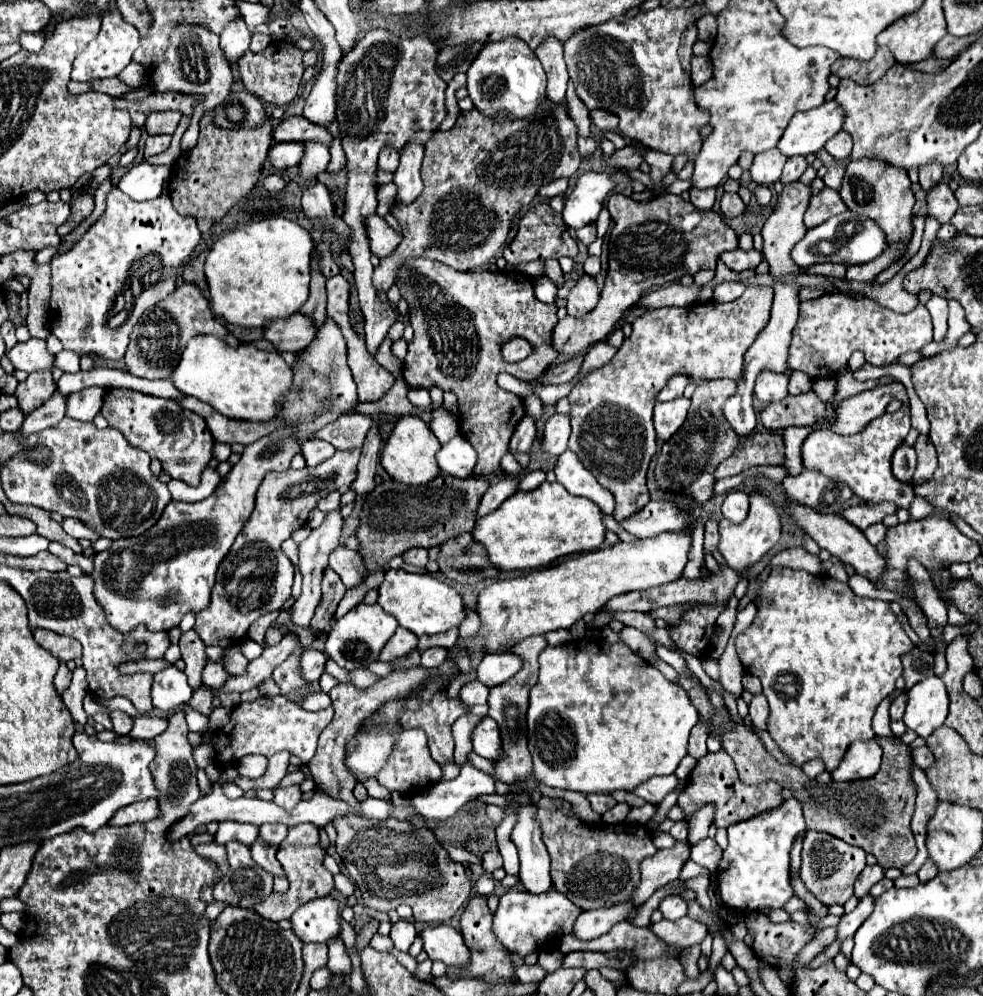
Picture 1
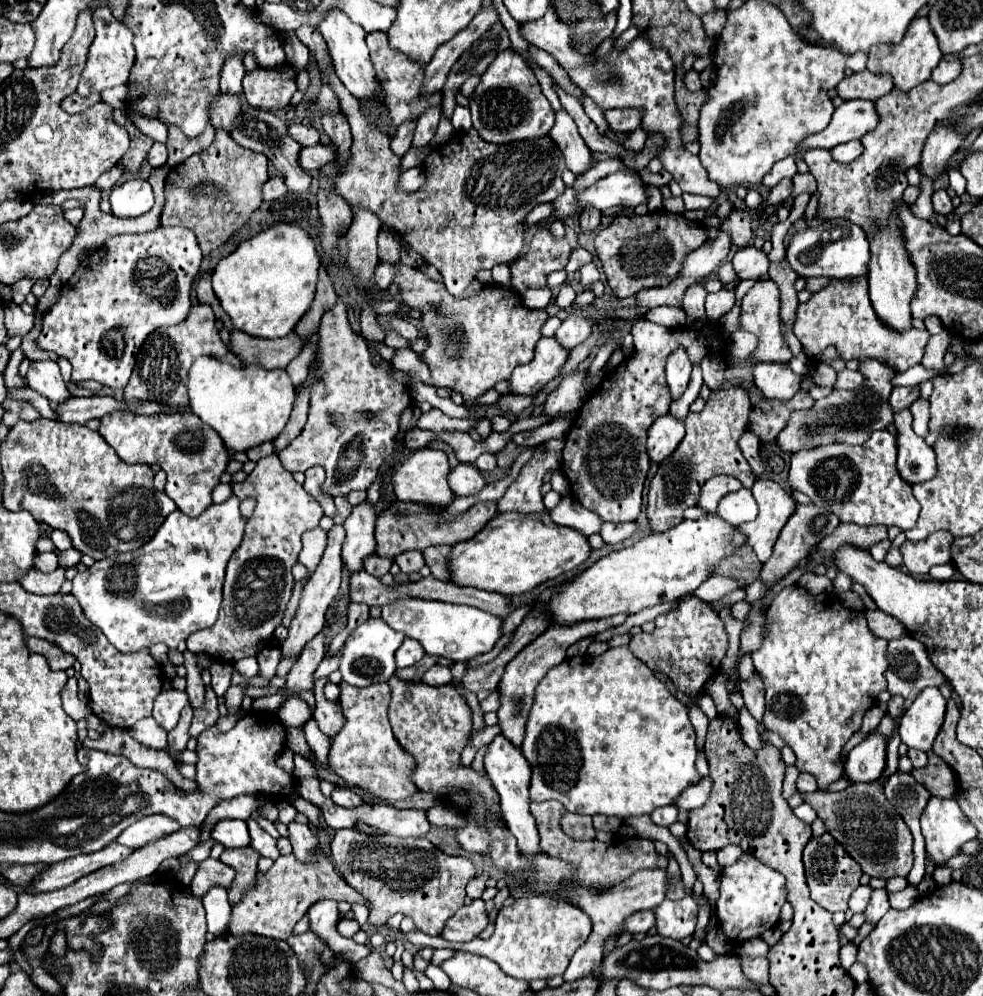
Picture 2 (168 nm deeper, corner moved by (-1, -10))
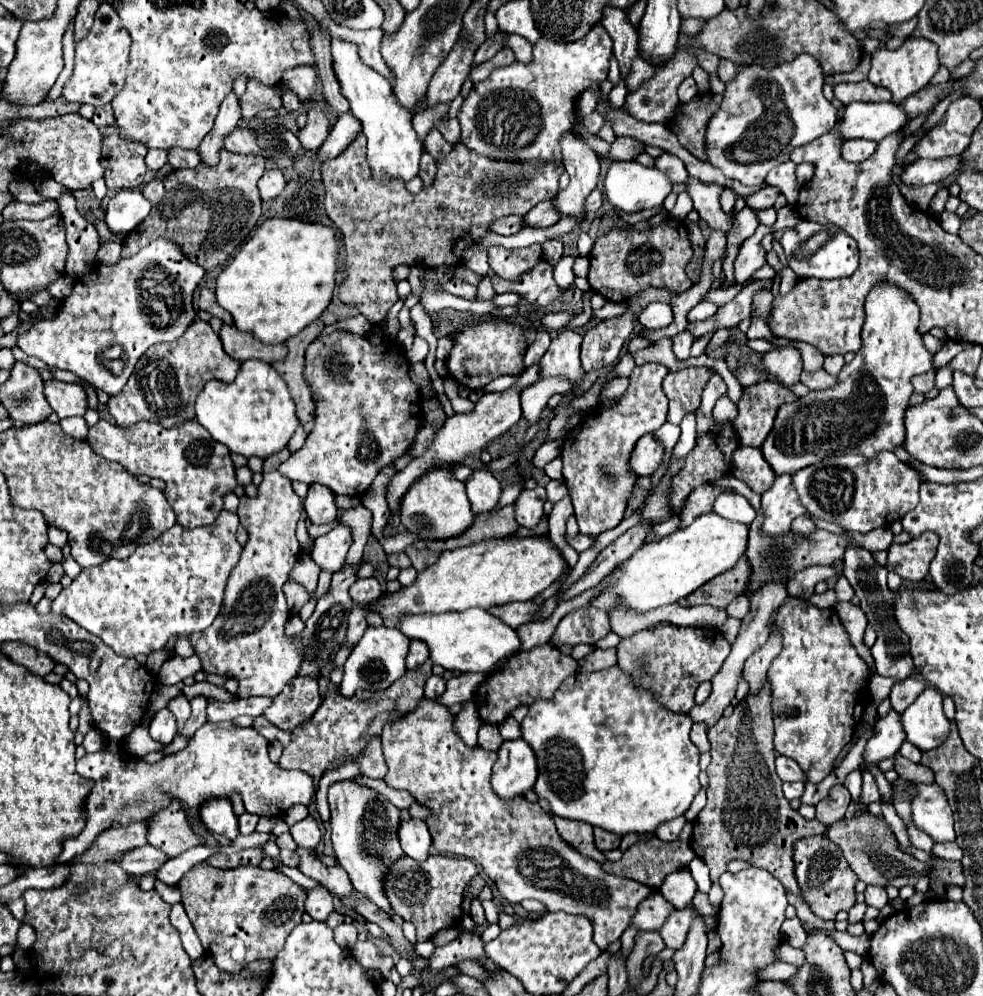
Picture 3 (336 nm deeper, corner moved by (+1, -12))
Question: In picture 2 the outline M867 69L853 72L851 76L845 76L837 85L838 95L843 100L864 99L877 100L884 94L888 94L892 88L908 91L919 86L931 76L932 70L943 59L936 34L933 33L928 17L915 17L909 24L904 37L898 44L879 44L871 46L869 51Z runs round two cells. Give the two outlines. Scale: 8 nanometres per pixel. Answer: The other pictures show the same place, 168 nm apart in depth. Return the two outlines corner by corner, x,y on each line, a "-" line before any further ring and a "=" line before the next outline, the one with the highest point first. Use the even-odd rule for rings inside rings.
915,17
909,24
904,37
898,44
879,44
871,46
867,69
873,74
887,74
892,77
896,89
908,91
919,86
931,76
932,70
943,59
936,34
933,33
928,17
=
868,69
853,72
851,76
845,76
837,85
838,95
843,100
864,99
877,100
884,94
888,94
895,87
892,77
887,74
873,74

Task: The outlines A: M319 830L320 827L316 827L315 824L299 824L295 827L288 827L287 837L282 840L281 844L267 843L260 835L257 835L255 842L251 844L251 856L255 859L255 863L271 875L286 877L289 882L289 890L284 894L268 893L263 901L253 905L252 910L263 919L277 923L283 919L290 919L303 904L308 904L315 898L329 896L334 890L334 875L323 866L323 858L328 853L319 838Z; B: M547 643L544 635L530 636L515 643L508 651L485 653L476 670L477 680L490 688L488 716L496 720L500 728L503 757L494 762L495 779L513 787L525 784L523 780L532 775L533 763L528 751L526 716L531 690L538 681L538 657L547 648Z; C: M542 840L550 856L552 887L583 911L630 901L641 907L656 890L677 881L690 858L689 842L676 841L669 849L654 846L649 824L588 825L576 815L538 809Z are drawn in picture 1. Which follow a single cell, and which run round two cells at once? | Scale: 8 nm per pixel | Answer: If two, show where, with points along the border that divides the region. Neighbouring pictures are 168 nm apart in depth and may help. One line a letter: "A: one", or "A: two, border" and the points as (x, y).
A: two, border (278, 845), (275, 858), (282, 868), (284, 876)
B: two, border (509, 651), (519, 659), (521, 665), (507, 679), (490, 688)
C: two, border (658, 849), (640, 862), (639, 879), (630, 892), (630, 900)

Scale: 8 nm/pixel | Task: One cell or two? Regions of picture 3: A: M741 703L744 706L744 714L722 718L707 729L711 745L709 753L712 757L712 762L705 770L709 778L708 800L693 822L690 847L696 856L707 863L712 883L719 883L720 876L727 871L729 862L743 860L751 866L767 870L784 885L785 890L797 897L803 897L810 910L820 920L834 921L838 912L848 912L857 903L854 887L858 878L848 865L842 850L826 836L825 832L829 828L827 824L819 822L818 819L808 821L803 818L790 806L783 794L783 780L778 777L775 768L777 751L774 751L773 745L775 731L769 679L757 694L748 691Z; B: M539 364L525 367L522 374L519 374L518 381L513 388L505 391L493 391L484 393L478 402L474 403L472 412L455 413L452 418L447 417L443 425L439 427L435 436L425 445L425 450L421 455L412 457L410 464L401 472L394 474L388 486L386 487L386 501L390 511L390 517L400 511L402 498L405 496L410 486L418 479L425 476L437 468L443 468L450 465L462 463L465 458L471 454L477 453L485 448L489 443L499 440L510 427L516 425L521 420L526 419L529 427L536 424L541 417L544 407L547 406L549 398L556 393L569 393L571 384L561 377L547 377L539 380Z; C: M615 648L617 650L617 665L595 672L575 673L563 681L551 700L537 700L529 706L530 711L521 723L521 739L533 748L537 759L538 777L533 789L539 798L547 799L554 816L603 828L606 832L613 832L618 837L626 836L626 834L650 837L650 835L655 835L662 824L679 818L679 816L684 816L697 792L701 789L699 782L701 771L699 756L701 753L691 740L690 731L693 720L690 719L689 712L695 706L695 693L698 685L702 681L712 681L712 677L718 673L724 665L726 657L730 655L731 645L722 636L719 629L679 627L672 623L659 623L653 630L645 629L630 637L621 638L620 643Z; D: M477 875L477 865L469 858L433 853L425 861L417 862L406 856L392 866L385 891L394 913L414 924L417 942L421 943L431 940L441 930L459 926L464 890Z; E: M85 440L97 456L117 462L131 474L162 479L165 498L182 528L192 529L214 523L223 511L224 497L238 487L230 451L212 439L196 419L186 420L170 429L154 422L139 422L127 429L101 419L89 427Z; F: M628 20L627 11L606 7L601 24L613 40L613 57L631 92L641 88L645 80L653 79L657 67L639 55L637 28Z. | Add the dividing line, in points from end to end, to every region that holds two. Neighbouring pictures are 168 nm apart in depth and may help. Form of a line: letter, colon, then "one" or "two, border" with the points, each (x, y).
A: two, border (824, 833), (802, 837), (793, 844), (791, 854), (793, 871), (797, 888), (802, 896)
B: two, border (538, 378), (519, 393), (520, 408), (523, 415)
C: two, border (617, 664), (637, 688), (649, 691), (672, 711), (688, 714)
D: one
E: one
F: two, border (639, 57), (636, 57), (630, 63), (630, 71), (626, 81)

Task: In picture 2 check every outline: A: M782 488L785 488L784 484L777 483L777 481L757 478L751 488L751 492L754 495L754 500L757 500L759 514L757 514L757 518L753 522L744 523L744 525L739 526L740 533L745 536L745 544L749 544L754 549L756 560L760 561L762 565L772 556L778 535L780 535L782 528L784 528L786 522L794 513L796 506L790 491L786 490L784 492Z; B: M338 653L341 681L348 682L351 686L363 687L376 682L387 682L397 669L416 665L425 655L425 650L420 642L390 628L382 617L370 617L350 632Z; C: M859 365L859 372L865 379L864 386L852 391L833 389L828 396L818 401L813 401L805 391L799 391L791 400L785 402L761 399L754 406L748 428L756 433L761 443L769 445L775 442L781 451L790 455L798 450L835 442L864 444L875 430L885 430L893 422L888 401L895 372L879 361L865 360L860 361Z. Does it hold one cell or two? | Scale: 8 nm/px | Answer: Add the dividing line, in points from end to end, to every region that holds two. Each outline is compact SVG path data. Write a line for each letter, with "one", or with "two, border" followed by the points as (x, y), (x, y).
A: one
B: two, border (405, 637), (394, 652), (394, 662), (397, 668)
C: two, border (815, 401), (811, 407), (795, 410), (787, 419), (785, 426), (779, 432), (775, 441)

